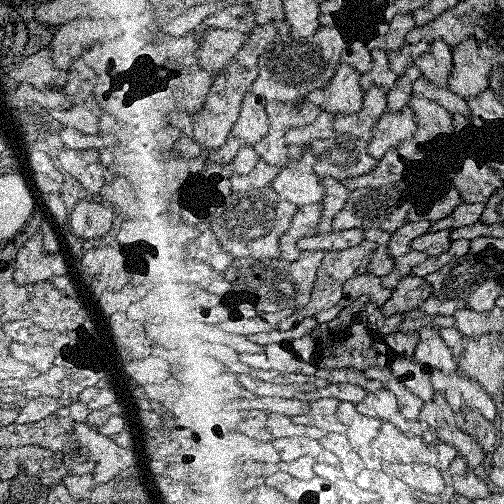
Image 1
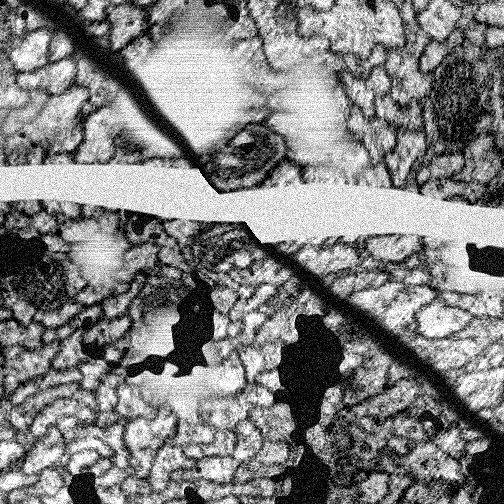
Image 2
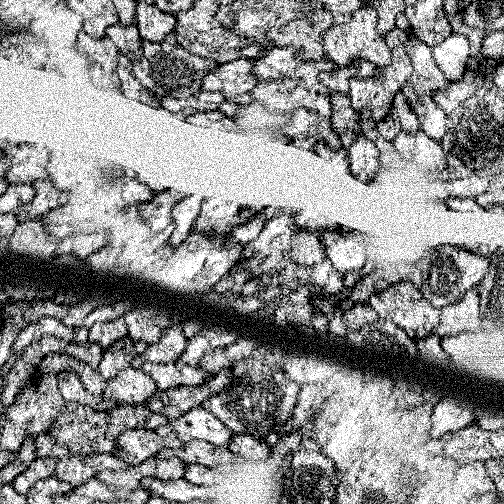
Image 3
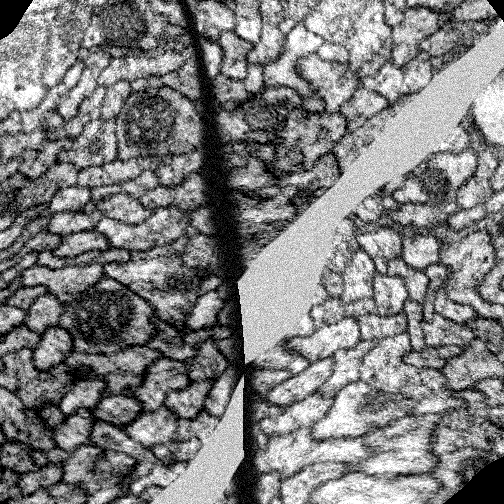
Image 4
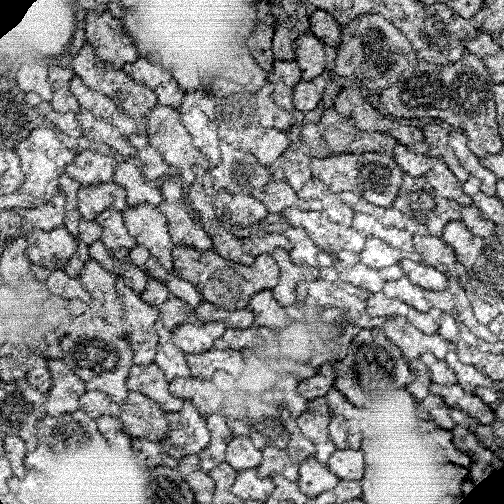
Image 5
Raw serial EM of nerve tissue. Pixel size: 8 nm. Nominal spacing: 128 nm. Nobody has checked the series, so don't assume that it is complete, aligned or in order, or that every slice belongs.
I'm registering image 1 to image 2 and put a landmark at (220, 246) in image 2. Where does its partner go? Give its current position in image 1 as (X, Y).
(262, 285)

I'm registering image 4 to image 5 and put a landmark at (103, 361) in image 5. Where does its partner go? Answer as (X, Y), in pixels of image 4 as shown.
(370, 409)

